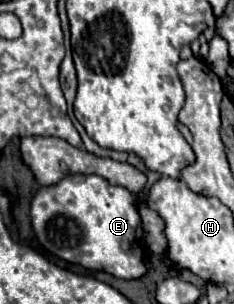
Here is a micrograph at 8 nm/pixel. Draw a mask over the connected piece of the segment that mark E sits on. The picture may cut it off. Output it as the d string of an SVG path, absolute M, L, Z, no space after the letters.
M68 174L58 184L40 188L32 198L32 226L38 242L54 256L108 272L122 280L138 280L146 274L142 218L134 194L96 174Z

